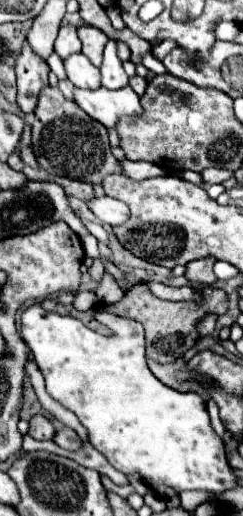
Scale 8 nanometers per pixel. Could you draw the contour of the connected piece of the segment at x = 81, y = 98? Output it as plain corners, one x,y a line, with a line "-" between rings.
100,87
96,91
76,89
74,101
96,121
100,121
108,129
116,129
116,123
124,115
142,115
140,97
132,91
132,87
110,91

